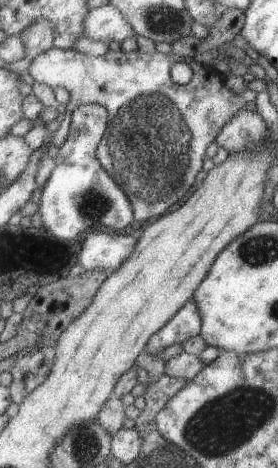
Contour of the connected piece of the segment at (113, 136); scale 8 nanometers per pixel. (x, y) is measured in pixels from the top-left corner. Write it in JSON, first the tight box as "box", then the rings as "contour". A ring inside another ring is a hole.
{"box":[27,47,255,222],"contour":[[[51,47],[38,54],[27,67],[27,72],[34,81],[48,84],[52,89],[61,86],[67,90],[69,100],[63,112],[63,119],[51,136],[51,141],[59,148],[67,136],[70,127],[70,116],[74,108],[85,103],[101,105],[106,108],[107,128],[97,143],[95,156],[103,170],[117,183],[117,186],[129,199],[133,218],[137,222],[151,221],[166,212],[173,212],[189,188],[193,188],[193,181],[205,156],[205,148],[215,140],[221,127],[240,111],[255,111],[254,101],[245,102],[239,94],[231,92],[225,86],[222,73],[212,67],[200,65],[194,59],[188,58],[186,64],[192,70],[190,81],[184,85],[173,83],[169,79],[169,68],[176,62],[183,60],[175,53],[163,54],[153,51],[145,54],[139,49],[125,52],[123,49],[114,52],[108,49],[98,57],[79,54],[72,48],[61,50]]]}

